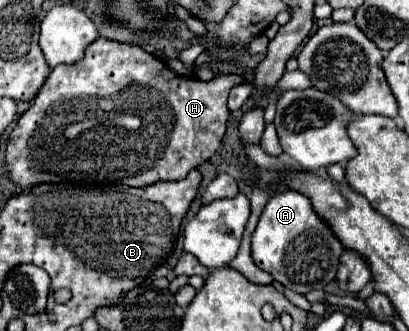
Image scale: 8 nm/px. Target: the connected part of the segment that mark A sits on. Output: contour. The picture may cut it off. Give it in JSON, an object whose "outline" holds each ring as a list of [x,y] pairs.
{"outline":[[[295,190],[277,192],[269,198],[251,238],[253,262],[261,270],[269,272],[285,288],[301,296],[311,290],[321,290],[331,280],[335,280],[341,250],[343,246],[333,236],[331,228],[327,228],[315,210],[311,210],[309,198]]]}

